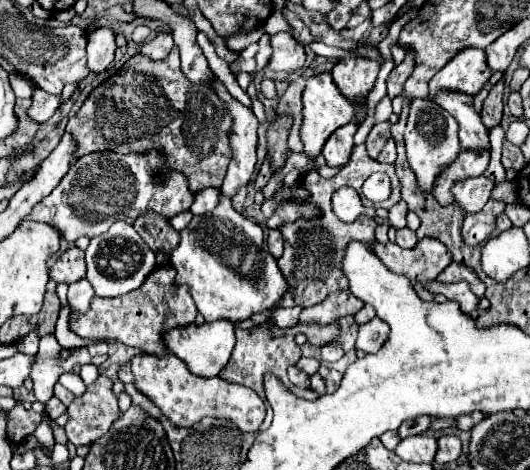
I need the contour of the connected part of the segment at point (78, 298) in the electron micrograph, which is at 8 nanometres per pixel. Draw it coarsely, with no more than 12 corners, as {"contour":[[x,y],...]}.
{"contour":[[88,279],[74,281],[68,289],[68,303],[86,311],[94,289]]}

